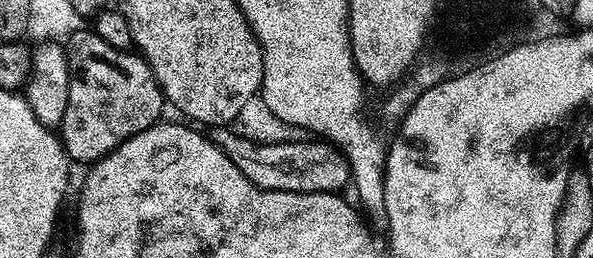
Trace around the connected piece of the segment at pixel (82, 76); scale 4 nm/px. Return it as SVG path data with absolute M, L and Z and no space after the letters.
M82 30L71 34L67 41L69 57L69 93L67 94L67 114L63 114L59 125L59 135L70 161L89 160L96 162L108 156L123 142L135 138L143 130L152 128L161 120L161 108L166 99L161 95L161 87L153 73L153 67L144 56L133 50L122 50L103 42L96 32Z

